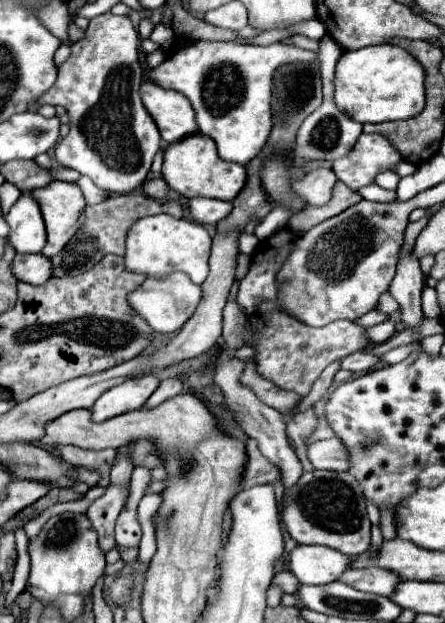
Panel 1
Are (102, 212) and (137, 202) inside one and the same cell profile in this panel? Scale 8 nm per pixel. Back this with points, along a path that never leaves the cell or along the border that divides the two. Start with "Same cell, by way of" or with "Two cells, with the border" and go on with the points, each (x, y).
Same cell, by way of (119, 213)

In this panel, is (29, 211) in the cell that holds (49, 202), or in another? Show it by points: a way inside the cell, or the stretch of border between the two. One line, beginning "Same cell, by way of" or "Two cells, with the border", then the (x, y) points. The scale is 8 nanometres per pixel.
Two cells, with the border (31, 192), (31, 195), (34, 195), (35, 199), (39, 202), (46, 227), (46, 243), (41, 253)

